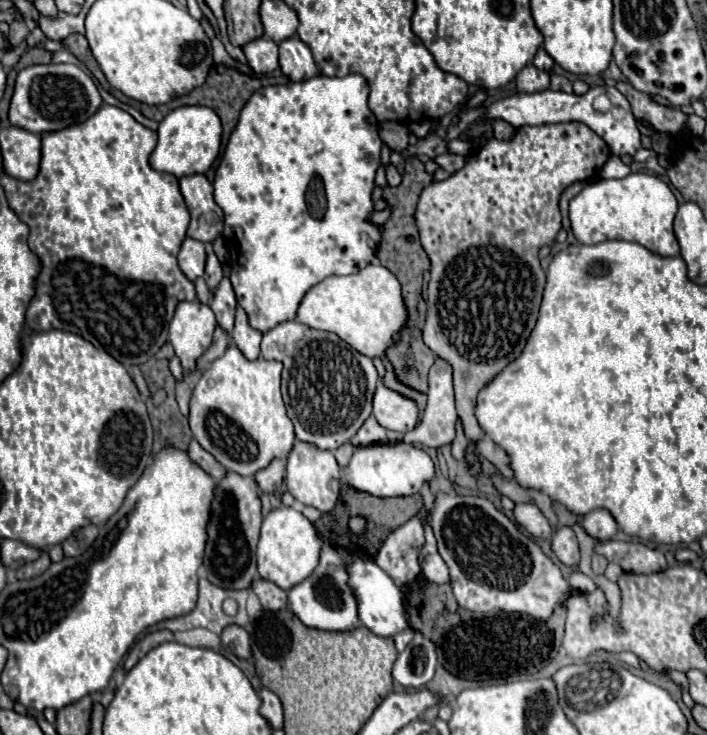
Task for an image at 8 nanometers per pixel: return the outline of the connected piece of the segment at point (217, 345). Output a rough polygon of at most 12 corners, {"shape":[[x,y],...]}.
{"shape":[[218,325],[212,347],[198,361],[204,371],[230,347],[230,335]]}

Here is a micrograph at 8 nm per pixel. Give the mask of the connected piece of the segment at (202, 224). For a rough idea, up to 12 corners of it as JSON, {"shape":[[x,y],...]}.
{"shape":[[204,175],[180,177],[192,217],[188,237],[212,243],[222,233],[222,209]]}

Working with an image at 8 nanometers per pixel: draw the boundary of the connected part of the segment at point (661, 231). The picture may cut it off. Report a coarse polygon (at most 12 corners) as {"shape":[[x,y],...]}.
{"shape":[[648,173],[588,183],[570,201],[584,245],[680,255],[678,201]]}

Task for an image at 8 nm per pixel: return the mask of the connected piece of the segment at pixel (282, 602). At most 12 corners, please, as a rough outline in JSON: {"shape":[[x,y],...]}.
{"shape":[[260,579],[254,593],[266,611],[288,607],[288,593],[270,581]]}

